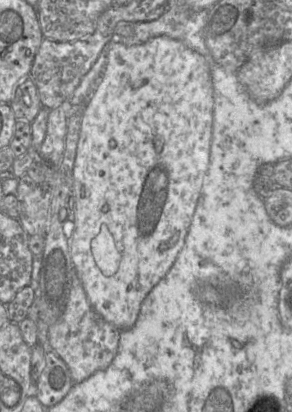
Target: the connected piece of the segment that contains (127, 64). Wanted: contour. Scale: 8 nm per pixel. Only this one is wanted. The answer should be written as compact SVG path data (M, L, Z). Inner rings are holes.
M157 36L145 43L131 46L111 40L106 47L107 64L103 75L82 111L73 167L74 230L68 243L76 275L82 283L91 306L107 322L119 330L126 330L136 323L144 299L167 274L185 243L209 165L213 88L205 58L179 40L168 36Z

